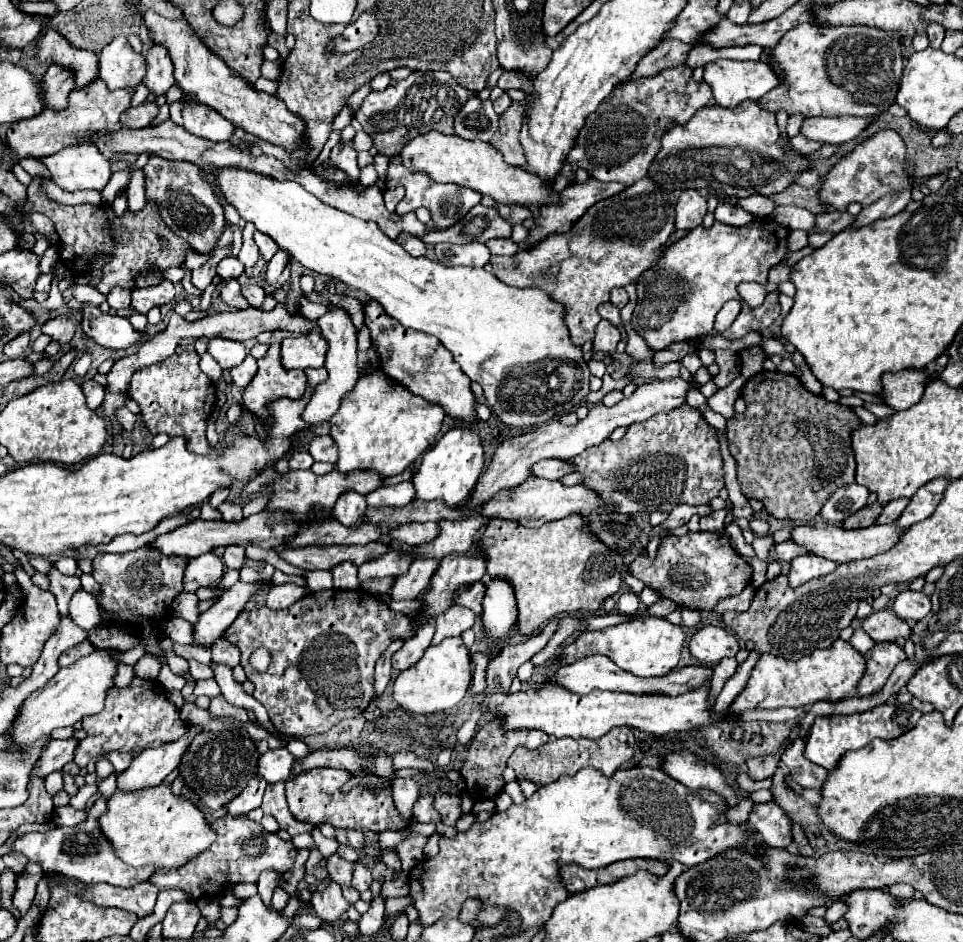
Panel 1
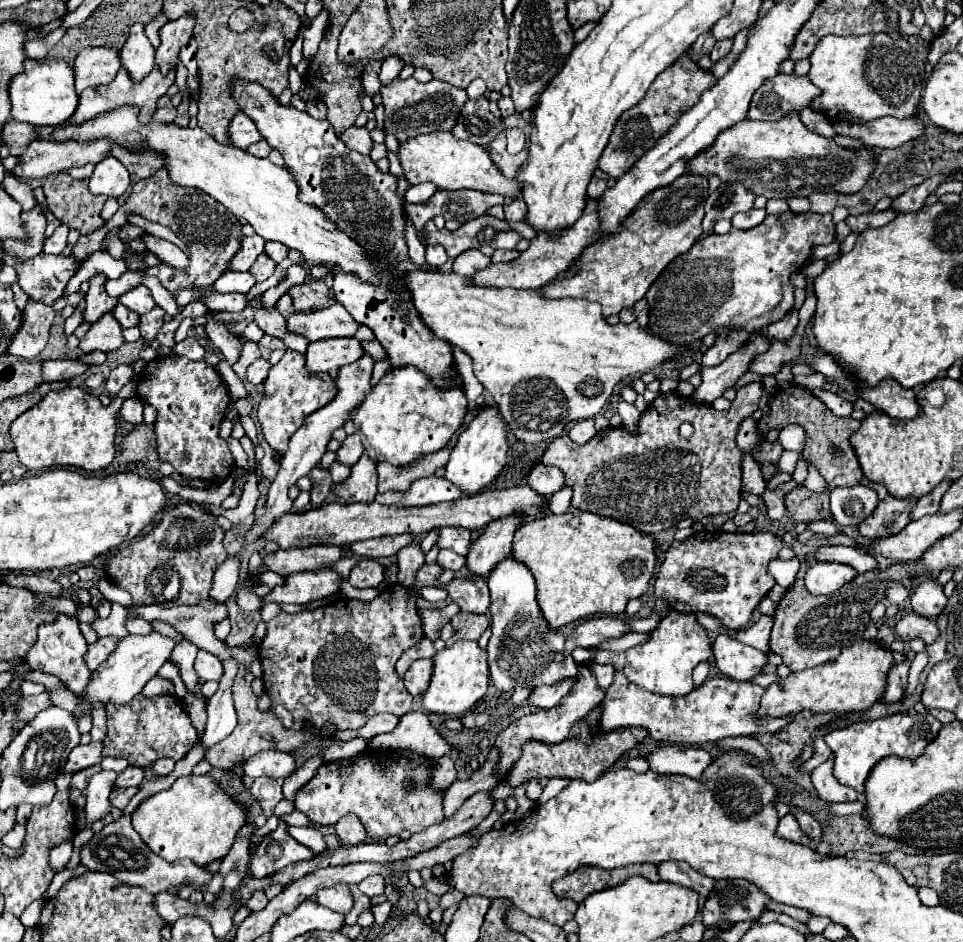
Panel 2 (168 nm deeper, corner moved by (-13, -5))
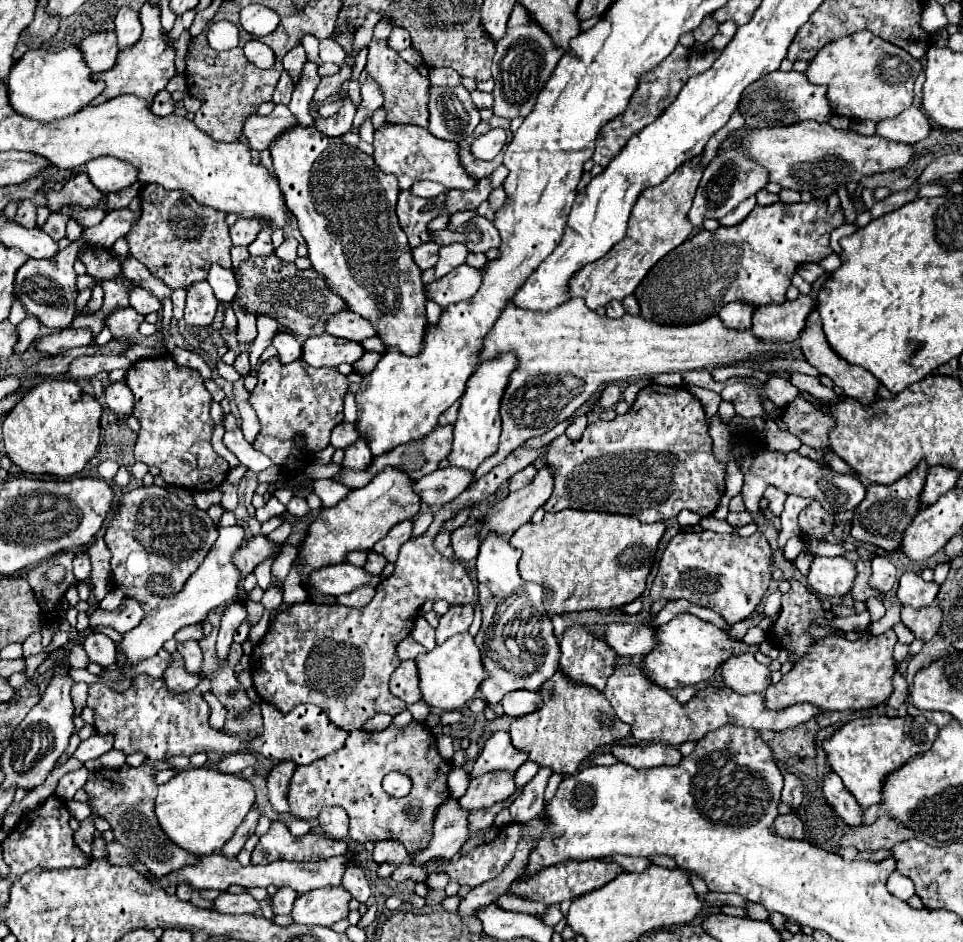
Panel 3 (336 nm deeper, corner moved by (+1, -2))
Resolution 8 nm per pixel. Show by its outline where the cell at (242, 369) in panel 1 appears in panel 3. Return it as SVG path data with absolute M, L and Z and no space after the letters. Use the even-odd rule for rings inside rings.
M241 352L233 364L233 368L241 374L241 376L247 376L251 372L251 366L249 366L249 352Z

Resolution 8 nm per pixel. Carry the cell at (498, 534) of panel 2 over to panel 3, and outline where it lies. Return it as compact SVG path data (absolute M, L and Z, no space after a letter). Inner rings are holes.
M543 466L537 470L537 476L531 480L529 486L509 494L505 500L491 508L481 528L481 538L485 538L485 532L491 530L509 538L519 526L531 520L533 512L549 500L551 492L553 492L553 468Z

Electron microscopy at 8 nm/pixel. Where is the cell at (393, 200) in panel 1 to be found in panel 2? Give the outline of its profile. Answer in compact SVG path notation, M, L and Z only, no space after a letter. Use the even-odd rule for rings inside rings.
M421 183L421 185L411 185L407 189L407 193L415 193L415 201L407 201L407 203L421 203L427 201L431 197L431 193L435 193L437 187L431 183Z

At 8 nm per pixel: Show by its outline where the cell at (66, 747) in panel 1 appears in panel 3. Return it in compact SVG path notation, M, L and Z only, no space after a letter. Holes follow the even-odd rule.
M93 734L91 738L87 738L79 744L73 758L81 760L81 762L95 760L95 758L103 756L105 752L109 752L111 748L113 748L113 736L111 734Z

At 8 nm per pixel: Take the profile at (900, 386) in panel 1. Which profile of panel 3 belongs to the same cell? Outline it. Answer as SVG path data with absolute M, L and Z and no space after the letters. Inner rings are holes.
M821 324L807 326L799 336L799 346L805 354L805 360L823 376L829 376L835 386L845 392L845 396L857 398L861 404L871 404L877 398L877 378L861 366L849 366L837 352L833 352Z

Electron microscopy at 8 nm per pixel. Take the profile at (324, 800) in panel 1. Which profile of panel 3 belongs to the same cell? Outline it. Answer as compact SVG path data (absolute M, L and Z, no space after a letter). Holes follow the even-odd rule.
M413 720L405 728L389 726L381 732L367 732L367 730L353 730L345 742L345 746L321 760L315 760L307 766L297 766L293 778L291 778L291 790L289 790L289 806L291 814L303 820L317 818L321 808L339 804L349 814L349 838L365 844L365 842L377 842L377 840L399 840L409 854L421 852L427 848L431 834L433 834L433 822L437 808L449 798L447 788L447 774L451 770L451 762L441 758L437 752L437 738L431 734L431 728L425 722ZM389 772L401 772L409 776L413 788L405 798L391 798L381 786L381 780Z

